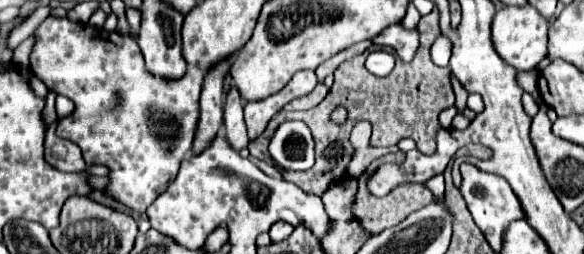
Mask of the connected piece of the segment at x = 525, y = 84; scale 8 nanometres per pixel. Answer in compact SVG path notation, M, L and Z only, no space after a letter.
M530 70L530 72L518 72L518 84L520 84L520 88L524 90L524 92L528 92L528 94L532 94L532 98L538 102L538 100L542 100L540 98L540 94L538 94L538 86L536 86L536 70Z

